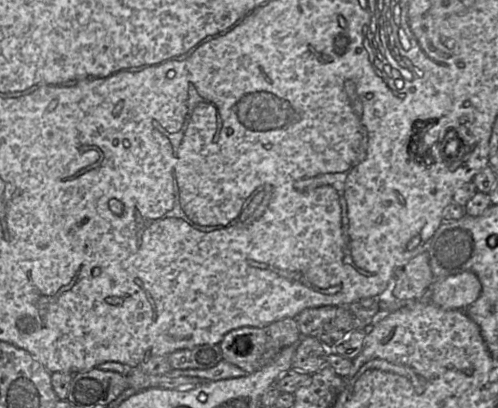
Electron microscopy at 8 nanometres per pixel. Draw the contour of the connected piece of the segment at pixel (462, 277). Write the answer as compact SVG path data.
M462 272L435 279L426 299L447 310L465 310L481 294L482 285L472 272Z

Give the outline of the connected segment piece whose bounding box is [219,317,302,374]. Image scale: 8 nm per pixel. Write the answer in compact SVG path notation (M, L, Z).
M283 318L264 327L244 326L226 333L219 343L222 360L253 373L270 362L282 349L302 338L296 318Z

